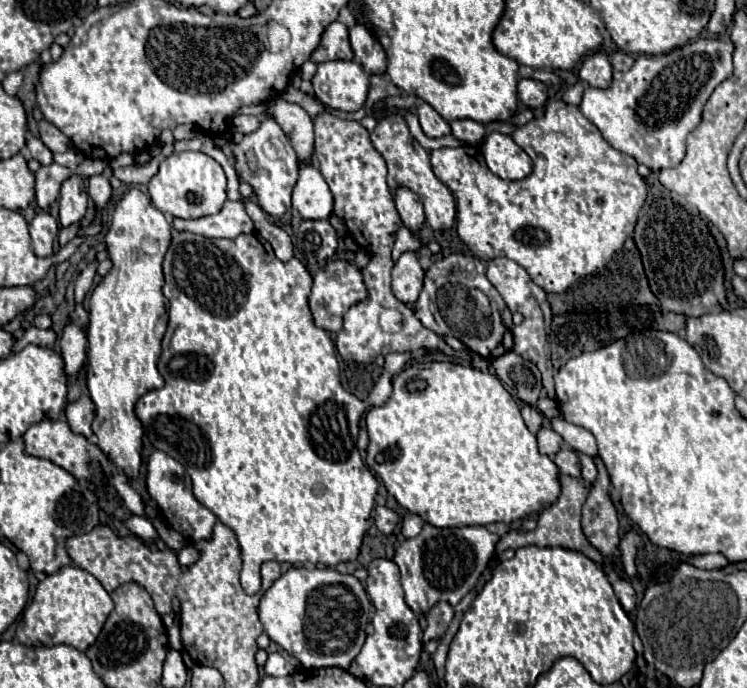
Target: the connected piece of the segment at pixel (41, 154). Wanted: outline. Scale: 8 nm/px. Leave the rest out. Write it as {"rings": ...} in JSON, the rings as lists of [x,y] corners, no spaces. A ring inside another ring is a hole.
{"rings":[[[28,136],[28,140],[26,140],[26,148],[28,148],[28,152],[30,152],[30,158],[38,160],[42,166],[52,164],[52,152],[50,152],[50,150],[48,150],[36,136]]]}

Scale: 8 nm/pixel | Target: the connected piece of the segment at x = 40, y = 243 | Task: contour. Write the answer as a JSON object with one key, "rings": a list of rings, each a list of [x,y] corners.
{"rings":[[[38,212],[30,222],[30,236],[34,254],[40,258],[54,254],[54,240],[58,236],[58,222],[48,212]]]}

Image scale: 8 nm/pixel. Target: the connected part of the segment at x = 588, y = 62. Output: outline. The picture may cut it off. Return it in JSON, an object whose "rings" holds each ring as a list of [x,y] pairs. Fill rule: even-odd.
{"rings":[[[590,54],[580,68],[580,78],[594,88],[608,88],[612,84],[612,66],[606,54]]]}

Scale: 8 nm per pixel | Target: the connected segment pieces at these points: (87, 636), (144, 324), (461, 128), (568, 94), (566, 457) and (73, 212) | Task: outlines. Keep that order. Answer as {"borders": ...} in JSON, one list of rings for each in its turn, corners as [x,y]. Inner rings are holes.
{"borders":[[[[64,566],[58,572],[46,576],[38,584],[32,604],[22,614],[16,638],[24,646],[68,644],[84,652],[88,646],[94,644],[112,610],[114,610],[112,598],[90,572],[78,566]]],[[[130,188],[124,192],[104,238],[112,268],[92,290],[90,298],[86,376],[90,398],[96,404],[92,430],[98,436],[102,452],[130,478],[138,474],[142,446],[142,426],[134,414],[134,404],[142,394],[164,386],[156,364],[162,352],[160,340],[166,332],[168,314],[168,298],[162,294],[162,258],[170,246],[170,232],[172,226],[164,214],[142,190]],[[146,246],[154,246],[156,250],[146,252]]],[[[470,118],[452,120],[450,128],[452,128],[452,134],[458,140],[464,140],[464,142],[470,142],[470,144],[476,144],[484,136],[484,126],[476,120],[470,120]]],[[[578,82],[578,84],[574,84],[574,86],[570,86],[566,92],[564,92],[564,96],[562,96],[562,100],[566,102],[566,104],[574,104],[574,106],[578,106],[580,104],[580,100],[582,100],[582,84]]],[[[566,446],[554,456],[554,464],[560,468],[562,474],[576,476],[576,478],[580,476],[580,468],[582,468],[580,458],[578,458],[578,454],[576,454],[574,450],[570,450],[570,448],[566,448]]],[[[70,178],[64,182],[60,196],[60,224],[66,228],[70,224],[78,224],[86,214],[88,194],[84,188],[84,178]]]]}

